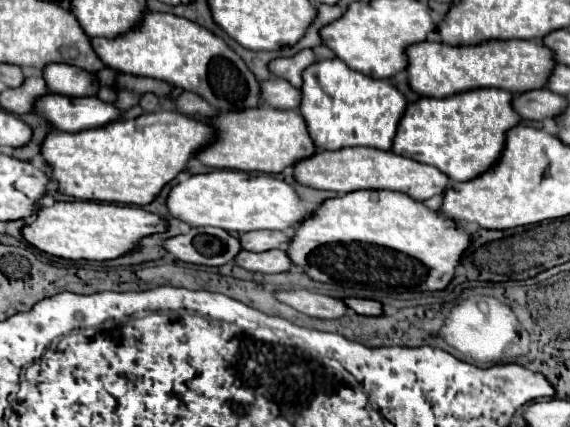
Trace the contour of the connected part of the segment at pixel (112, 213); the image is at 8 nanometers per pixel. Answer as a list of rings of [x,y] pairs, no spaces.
[[[73,200],[73,202],[55,202],[53,206],[41,206],[35,212],[33,224],[25,224],[21,228],[23,238],[33,244],[37,250],[67,258],[67,260],[111,260],[119,258],[135,244],[149,234],[163,232],[167,224],[141,208],[131,206],[117,206],[117,204],[103,204],[103,202],[87,202],[87,200]]]

